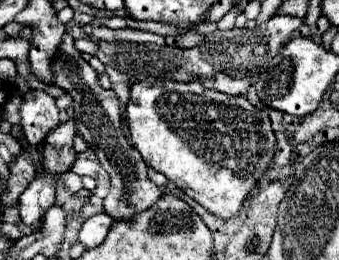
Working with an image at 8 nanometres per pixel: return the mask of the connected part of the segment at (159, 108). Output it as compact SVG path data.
M132 83L126 105L126 123L130 141L140 151L148 167L164 173L180 191L200 203L216 217L228 219L238 215L248 191L258 185L262 173L272 163L276 151L276 137L270 119L264 111L248 103L246 97L234 97L220 91L208 91L200 83Z

